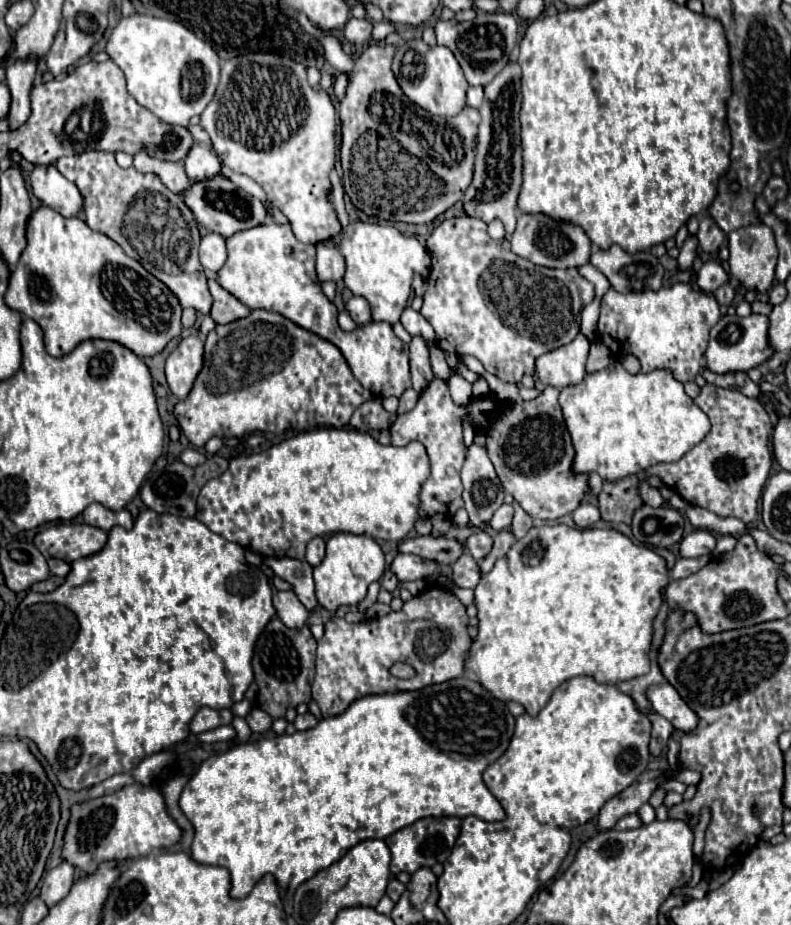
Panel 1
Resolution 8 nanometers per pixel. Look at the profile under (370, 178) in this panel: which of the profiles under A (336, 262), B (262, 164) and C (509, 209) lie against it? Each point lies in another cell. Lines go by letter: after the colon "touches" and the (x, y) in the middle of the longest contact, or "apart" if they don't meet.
A: apart
B: touches (339, 127)
C: touches (474, 156)

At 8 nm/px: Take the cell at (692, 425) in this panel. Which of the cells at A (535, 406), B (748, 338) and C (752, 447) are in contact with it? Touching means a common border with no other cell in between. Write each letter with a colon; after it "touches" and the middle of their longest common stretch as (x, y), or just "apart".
A: touches (570, 436)
B: apart
C: touches (690, 448)

